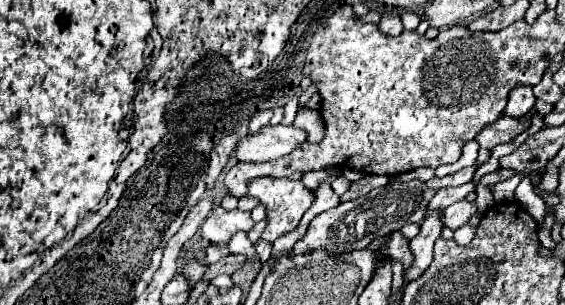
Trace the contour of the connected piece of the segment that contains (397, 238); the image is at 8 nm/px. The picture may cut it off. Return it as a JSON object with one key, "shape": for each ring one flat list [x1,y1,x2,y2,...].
{"shape":[[395,231,383,251,389,259,399,259,403,263,403,267,409,267,409,263,413,261,409,255,409,241,403,239,403,235,399,231]]}

